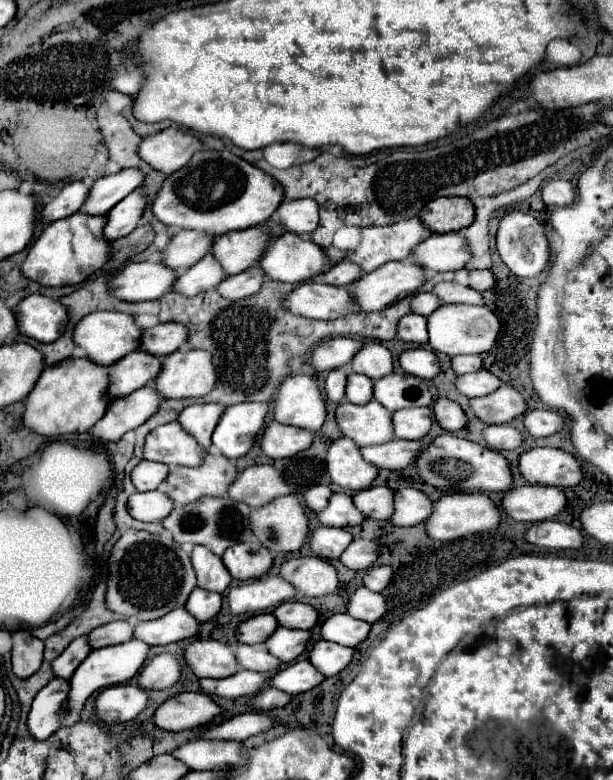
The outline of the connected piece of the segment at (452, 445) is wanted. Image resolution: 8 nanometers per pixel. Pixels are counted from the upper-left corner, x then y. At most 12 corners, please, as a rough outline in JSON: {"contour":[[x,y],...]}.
{"contour":[[442,433],[416,457],[436,489],[508,491],[508,461]]}

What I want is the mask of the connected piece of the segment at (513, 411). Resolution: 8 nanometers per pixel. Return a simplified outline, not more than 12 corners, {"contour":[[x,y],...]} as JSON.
{"contour":[[514,387],[470,399],[486,425],[510,423],[526,411]]}

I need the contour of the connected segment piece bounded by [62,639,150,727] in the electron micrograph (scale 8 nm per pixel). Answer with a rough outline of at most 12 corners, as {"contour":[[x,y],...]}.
{"contour":[[130,639],[90,651],[70,679],[62,725],[94,691],[132,679],[150,645]]}

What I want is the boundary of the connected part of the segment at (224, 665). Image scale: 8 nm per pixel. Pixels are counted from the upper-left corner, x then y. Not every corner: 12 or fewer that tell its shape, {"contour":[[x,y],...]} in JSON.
{"contour":[[214,639],[184,647],[196,677],[230,677],[234,651]]}

